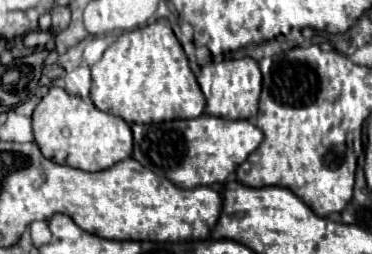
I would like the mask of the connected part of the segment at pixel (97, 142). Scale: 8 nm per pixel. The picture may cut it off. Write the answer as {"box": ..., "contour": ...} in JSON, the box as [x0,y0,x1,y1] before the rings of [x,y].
{"box":[31,88,133,172],"contour":[[[51,88],[35,106],[31,118],[35,144],[41,148],[43,156],[53,162],[97,172],[131,156],[133,134],[129,124],[119,116],[101,112],[93,102],[67,94],[63,88]]]}

